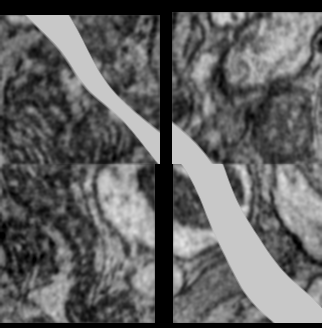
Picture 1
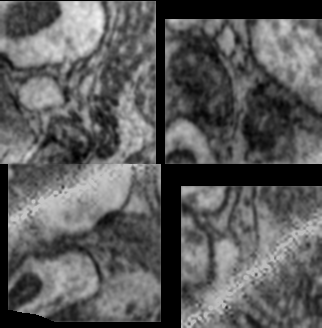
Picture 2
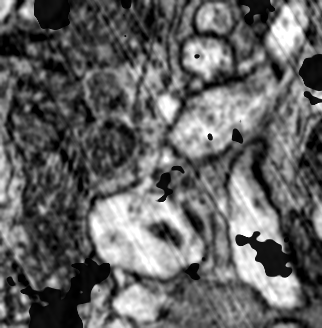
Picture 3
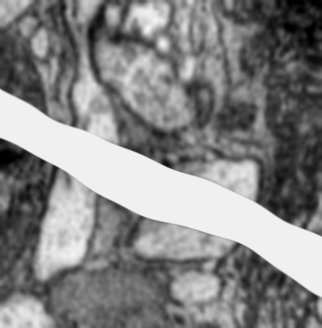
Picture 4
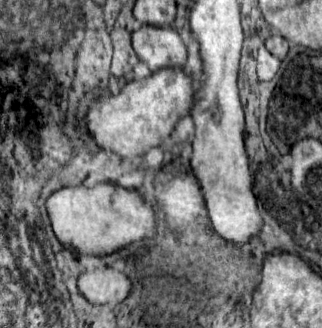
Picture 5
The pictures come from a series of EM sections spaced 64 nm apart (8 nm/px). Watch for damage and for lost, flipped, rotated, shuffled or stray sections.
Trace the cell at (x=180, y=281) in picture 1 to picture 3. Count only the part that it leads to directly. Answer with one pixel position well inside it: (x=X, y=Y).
(x=136, y=302)

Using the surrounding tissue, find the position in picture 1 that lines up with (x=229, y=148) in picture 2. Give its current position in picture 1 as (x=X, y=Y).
(x=321, y=151)

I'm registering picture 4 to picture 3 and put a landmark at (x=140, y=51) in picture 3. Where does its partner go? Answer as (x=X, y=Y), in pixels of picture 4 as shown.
(x=221, y=16)

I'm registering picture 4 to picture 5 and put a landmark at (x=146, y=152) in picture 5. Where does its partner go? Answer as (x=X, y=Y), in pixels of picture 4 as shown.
(x=160, y=134)

